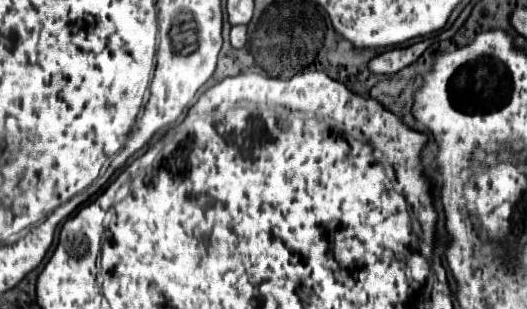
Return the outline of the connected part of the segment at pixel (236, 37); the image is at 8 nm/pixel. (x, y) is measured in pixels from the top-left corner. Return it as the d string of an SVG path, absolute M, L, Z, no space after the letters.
M232 26L232 30L230 30L230 42L232 42L234 48L244 47L244 44L247 42L247 26Z

